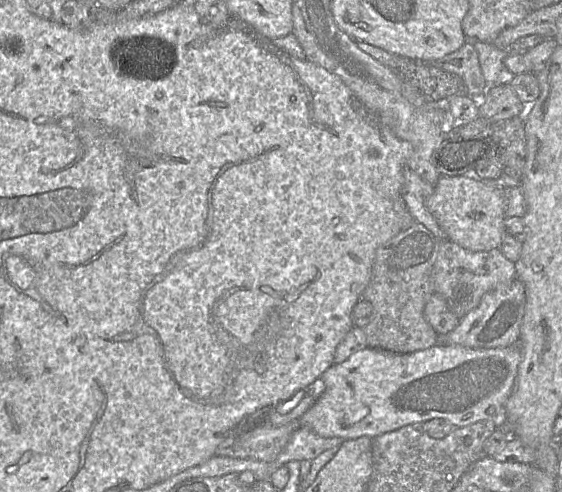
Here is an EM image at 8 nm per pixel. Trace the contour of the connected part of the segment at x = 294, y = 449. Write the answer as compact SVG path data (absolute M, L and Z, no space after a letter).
M299 427L277 458L268 463L269 475L289 461L312 461L324 451L340 446L344 441L340 437L324 438L309 427Z

